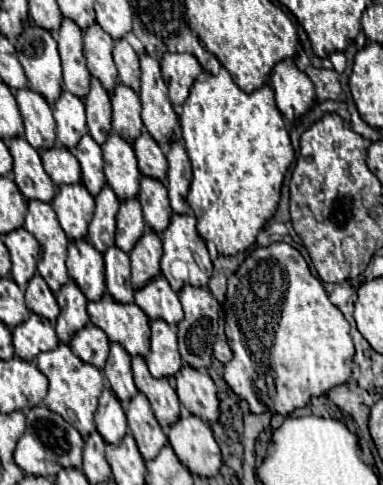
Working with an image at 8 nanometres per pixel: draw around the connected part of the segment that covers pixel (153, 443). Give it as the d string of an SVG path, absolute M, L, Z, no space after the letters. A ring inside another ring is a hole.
M139 392L137 396L133 396L125 414L131 434L139 446L139 452L145 460L153 460L159 454L159 450L167 444L167 436L163 426L157 422L145 394Z

